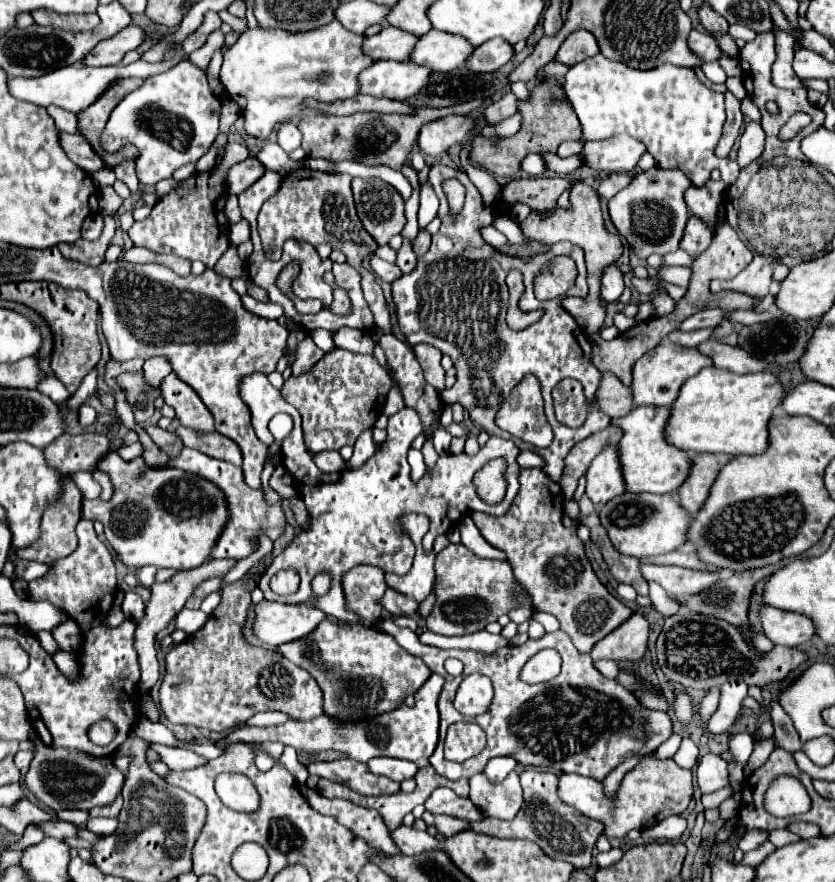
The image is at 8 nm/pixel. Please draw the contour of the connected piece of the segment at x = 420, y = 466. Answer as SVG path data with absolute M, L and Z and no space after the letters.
M409 450L409 466L411 466L411 480L419 482L425 474L425 462L419 450Z

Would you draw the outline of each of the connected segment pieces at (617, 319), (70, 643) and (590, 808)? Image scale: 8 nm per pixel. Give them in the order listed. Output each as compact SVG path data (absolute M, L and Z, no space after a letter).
M619 311L614 316L614 326L619 330L619 333L626 332L636 325L634 318L625 316L622 311Z
M73 620L61 622L59 626L55 626L55 628L51 630L51 634L53 634L53 638L55 638L55 642L59 644L61 650L71 652L71 654L75 654L75 652L79 650L81 638L79 638L79 634L77 634L77 624L75 624Z
M643 760L637 768L629 770L615 796L605 794L603 780L579 776L579 774L561 774L559 776L559 798L579 810L581 814L597 820L605 826L603 834L607 838L625 838L631 830L643 830L657 822L659 816L667 818L673 814L683 814L693 798L693 774L675 764L675 760Z

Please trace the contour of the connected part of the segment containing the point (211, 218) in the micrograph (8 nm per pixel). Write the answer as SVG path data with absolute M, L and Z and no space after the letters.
M228 143L217 166L207 172L191 174L187 180L179 182L169 194L159 198L145 220L131 226L129 238L133 244L159 254L177 254L189 260L201 260L205 266L213 268L229 244L229 222L225 218L227 174L233 164L243 162L245 158L249 158L249 150L243 144Z

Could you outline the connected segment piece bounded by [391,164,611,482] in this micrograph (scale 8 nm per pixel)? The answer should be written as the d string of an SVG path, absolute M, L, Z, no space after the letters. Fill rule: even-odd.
M433 164L429 170L429 182L441 200L437 216L441 218L441 228L437 234L433 234L433 242L427 254L417 258L417 266L413 272L403 274L401 278L391 282L393 302L397 308L397 322L405 334L407 344L413 348L417 344L433 344L443 354L451 356L455 368L457 368L457 382L451 388L451 402L459 402L471 416L473 424L481 430L485 430L489 436L503 436L513 440L521 450L535 450L535 446L529 446L521 440L515 440L513 436L505 434L495 426L495 412L497 404L501 404L511 388L525 376L535 374L541 382L541 392L545 398L545 414L547 420L555 432L555 440L549 448L535 450L543 460L543 472L552 480L558 482L565 456L569 450L589 438L591 434L603 430L609 426L611 418L607 414L601 414L595 406L589 412L589 418L585 426L573 430L565 424L559 424L553 410L551 390L553 386L563 378L575 378L585 386L585 396L589 400L595 398L595 390L601 384L601 372L589 362L589 340L577 326L577 322L571 318L571 314L561 306L565 296L585 296L587 292L587 274L585 270L577 270L577 280L573 288L567 290L557 300L551 300L545 316L531 324L529 328L515 332L507 326L507 294L505 294L505 278L499 276L499 256L493 246L483 242L481 228L491 226L497 216L509 216L501 211L501 206L487 205L479 190L471 184L467 174L459 168L451 168L445 164ZM445 178L457 178L467 188L467 202L459 216L451 218L447 208L447 198L441 190L441 182Z

